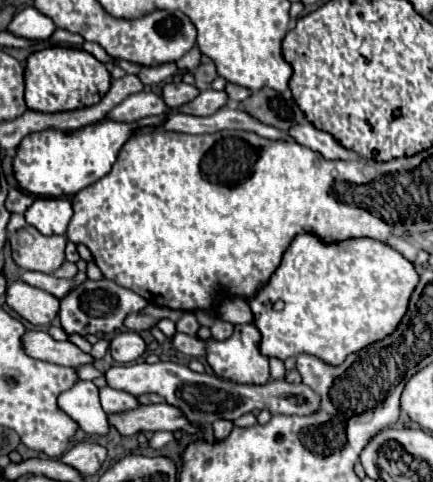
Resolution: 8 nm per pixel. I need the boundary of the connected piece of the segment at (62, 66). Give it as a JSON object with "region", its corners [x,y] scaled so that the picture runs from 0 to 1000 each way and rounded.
{"region":[[[118,95],[85,104],[67,116],[58,145],[58,212],[67,228],[85,232],[145,232],[224,216],[252,187],[256,158],[238,129],[196,104]]]}

